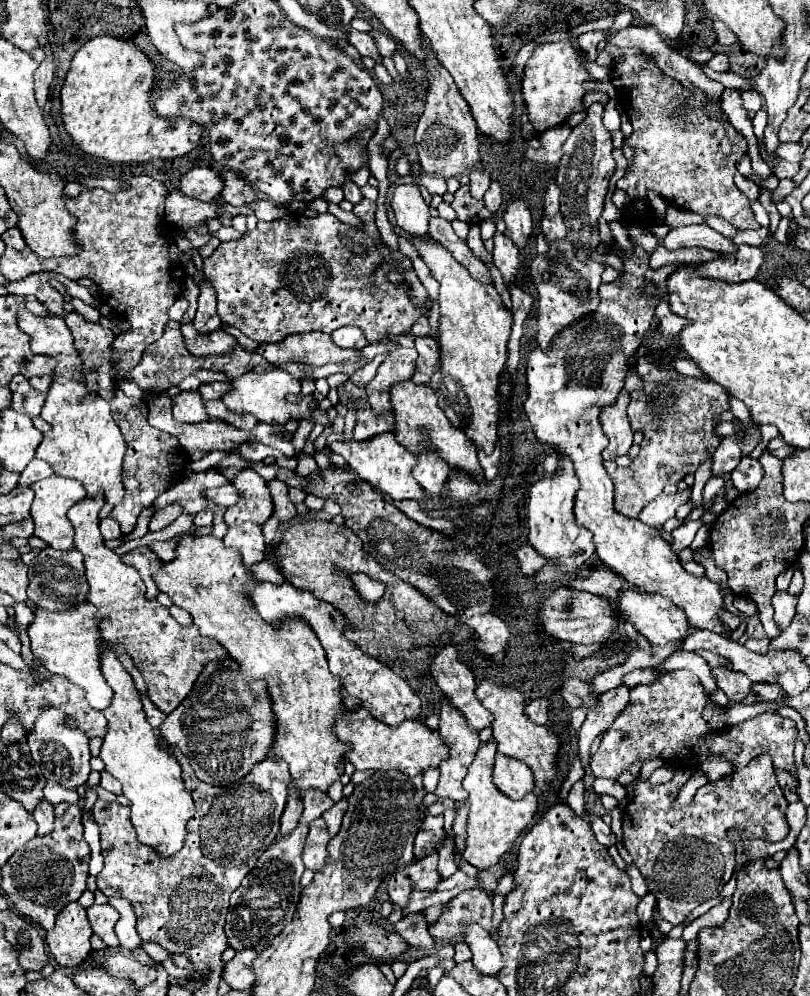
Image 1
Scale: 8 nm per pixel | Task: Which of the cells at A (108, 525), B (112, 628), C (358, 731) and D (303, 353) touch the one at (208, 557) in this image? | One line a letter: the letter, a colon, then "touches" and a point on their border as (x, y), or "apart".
A: apart
B: touches (210, 637)
C: touches (336, 736)
D: apart

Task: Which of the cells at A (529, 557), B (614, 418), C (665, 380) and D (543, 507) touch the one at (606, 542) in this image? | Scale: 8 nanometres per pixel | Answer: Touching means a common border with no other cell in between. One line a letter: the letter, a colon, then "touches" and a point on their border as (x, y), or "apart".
A: apart
B: touches (600, 422)
C: touches (613, 493)
D: touches (573, 504)

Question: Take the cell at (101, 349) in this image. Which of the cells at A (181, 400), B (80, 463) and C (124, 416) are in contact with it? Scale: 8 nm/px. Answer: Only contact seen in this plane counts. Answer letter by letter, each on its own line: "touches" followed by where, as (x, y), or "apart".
A: apart
B: touches (81, 364)
C: apart

